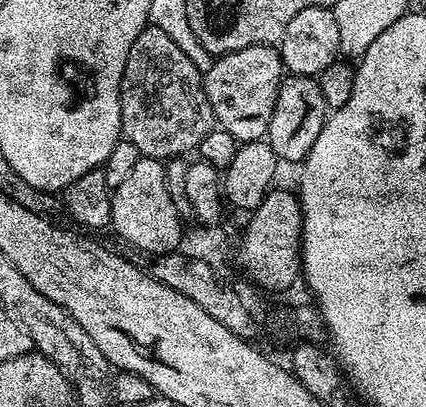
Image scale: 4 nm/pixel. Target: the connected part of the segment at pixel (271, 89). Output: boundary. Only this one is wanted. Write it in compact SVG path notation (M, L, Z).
M267 43L219 56L202 75L215 122L233 135L237 144L263 140L268 134L270 117L274 117L274 101L278 101L278 89L285 74L279 50Z

